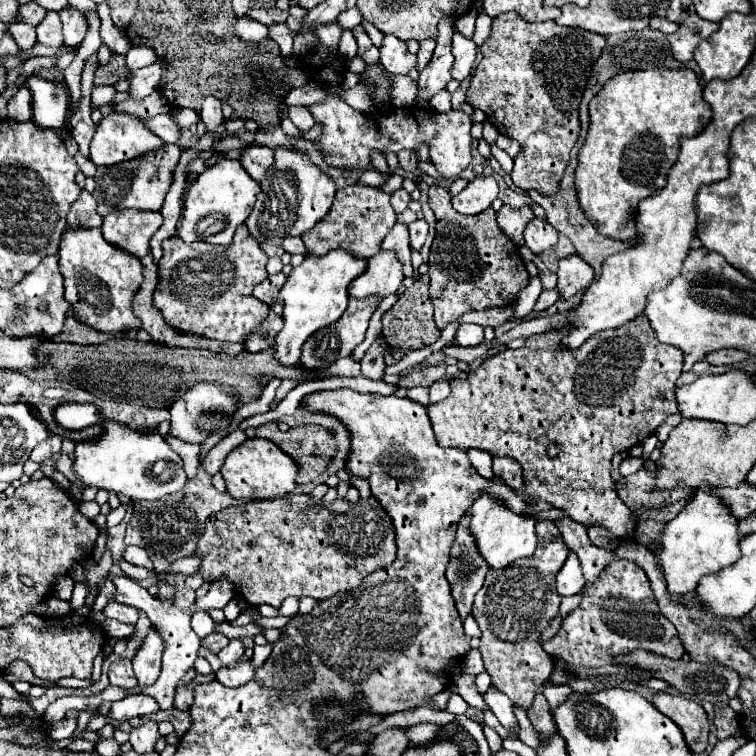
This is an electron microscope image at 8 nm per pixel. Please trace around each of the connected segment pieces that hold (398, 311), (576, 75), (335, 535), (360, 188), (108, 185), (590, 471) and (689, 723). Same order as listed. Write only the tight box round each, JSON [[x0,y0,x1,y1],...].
[[383,275,441,353],[467,13,605,193],[197,495,397,607],[303,185,397,257],[95,145,181,217],[427,317,683,537],[651,693,709,753]]

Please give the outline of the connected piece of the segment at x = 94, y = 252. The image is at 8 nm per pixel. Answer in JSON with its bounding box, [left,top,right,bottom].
[59,229,143,333]

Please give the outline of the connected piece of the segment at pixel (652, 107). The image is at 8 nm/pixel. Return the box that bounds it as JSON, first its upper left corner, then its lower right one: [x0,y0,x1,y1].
[575,69,711,241]

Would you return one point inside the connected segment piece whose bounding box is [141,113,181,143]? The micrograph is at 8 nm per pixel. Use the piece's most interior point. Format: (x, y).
(162, 125)

